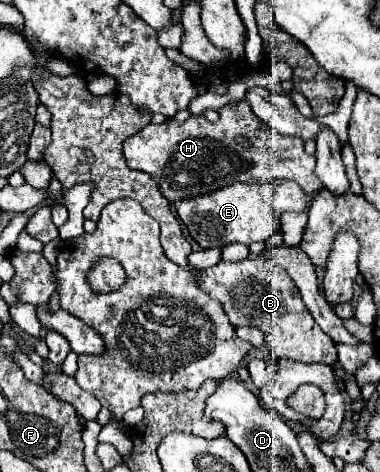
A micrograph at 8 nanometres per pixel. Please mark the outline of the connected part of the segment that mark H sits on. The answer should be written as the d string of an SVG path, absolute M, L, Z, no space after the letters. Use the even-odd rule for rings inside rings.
M246 101L224 105L218 113L220 119L216 123L206 121L204 115L194 115L188 121L168 119L162 125L150 123L140 133L126 139L124 155L128 167L148 173L170 201L204 195L236 181L262 185L274 179L292 179L306 195L316 195L322 189L322 183L318 183L318 177L314 175L316 157L304 151L302 139L270 131L270 127L252 113ZM238 135L250 139L250 151L234 143L234 137Z

